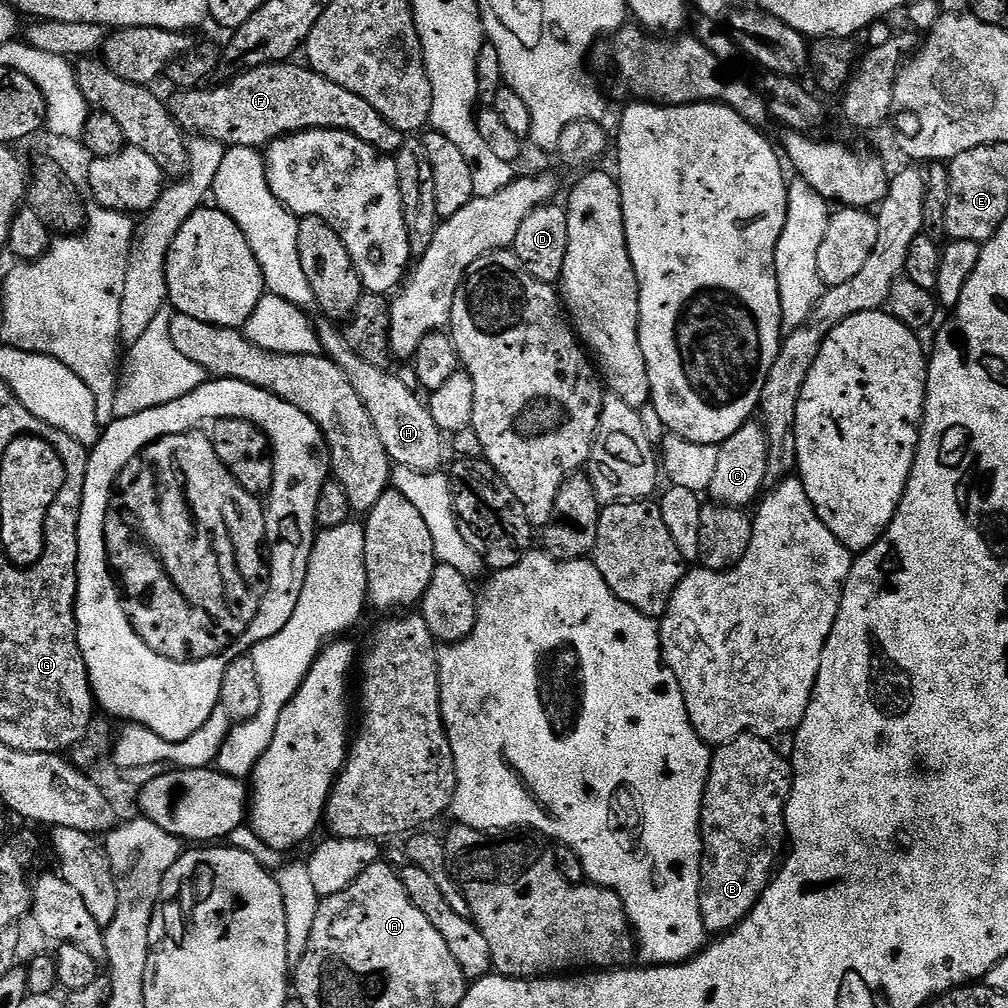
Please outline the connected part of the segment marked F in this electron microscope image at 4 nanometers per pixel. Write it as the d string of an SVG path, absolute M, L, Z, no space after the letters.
M296 63L258 66L254 70L231 77L227 81L229 84L220 84L216 89L212 89L212 86L201 86L195 90L181 91L170 100L170 111L181 128L196 136L205 136L207 140L216 140L228 148L260 150L273 144L279 136L292 136L296 132L309 132L315 128L349 132L354 134L354 138L362 138L362 142L385 154L394 154L404 145L406 134L390 126L390 122L386 122L386 118L382 118L382 114L378 114L378 110L374 110L374 106L370 106L366 98L358 98L358 94L342 90L338 82L330 82L303 63Z

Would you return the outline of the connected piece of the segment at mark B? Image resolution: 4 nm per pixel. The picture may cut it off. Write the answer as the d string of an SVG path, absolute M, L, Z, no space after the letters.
M739 736L713 751L700 807L700 840L704 844L704 857L700 863L700 909L705 933L723 934L738 927L767 890L786 848L784 811L791 793L789 761L778 758L765 737Z

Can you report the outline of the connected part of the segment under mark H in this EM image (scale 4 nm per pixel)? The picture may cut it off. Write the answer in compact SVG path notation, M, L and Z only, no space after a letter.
M320 318L320 321L315 321L314 327L316 336L320 339L320 352L340 368L346 378L350 378L350 386L356 391L358 398L362 398L374 422L374 430L378 430L378 438L382 438L382 446L386 446L388 459L393 465L409 467L414 472L435 473L444 460L446 440L440 427L434 422L427 403L423 399L419 400L392 370L362 362L362 358L358 358L358 354L350 350L343 331L333 321Z

